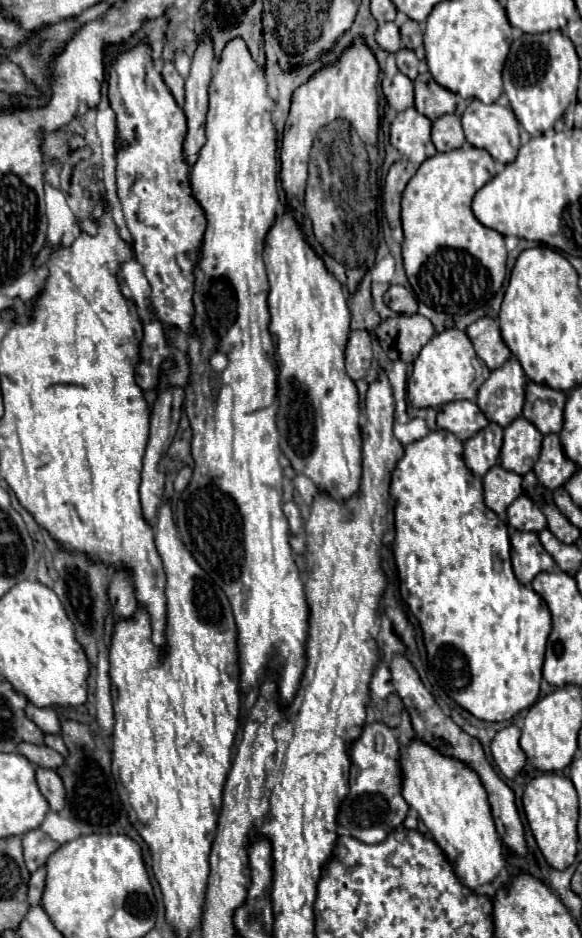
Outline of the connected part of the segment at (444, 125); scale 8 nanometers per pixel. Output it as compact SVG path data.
M445 114L433 122L433 144L437 152L449 152L465 146L461 120L455 114Z

